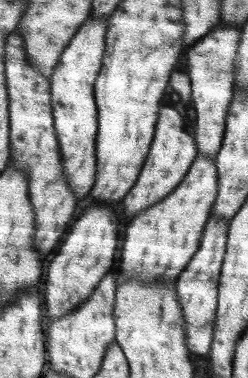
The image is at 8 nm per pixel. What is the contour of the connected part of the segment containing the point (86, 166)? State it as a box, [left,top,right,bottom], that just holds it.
[53,16,109,199]

